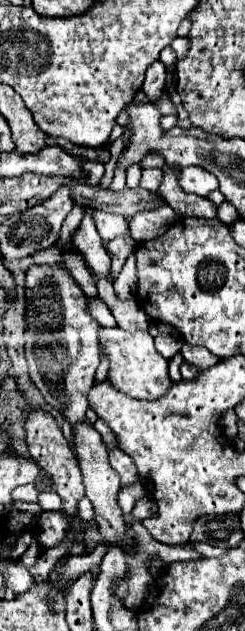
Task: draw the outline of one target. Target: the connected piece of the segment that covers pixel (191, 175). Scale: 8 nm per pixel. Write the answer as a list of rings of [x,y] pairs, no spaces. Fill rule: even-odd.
[[[202,167],[182,169],[180,177],[178,177],[178,183],[186,193],[194,193],[194,195],[200,195],[200,197],[206,197],[208,193],[218,189],[218,181],[214,179],[214,175],[210,175]]]

